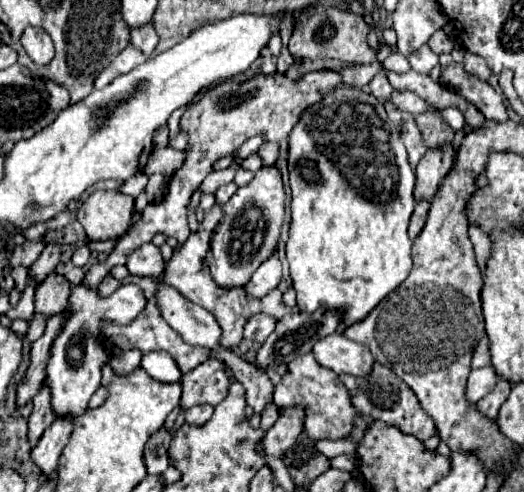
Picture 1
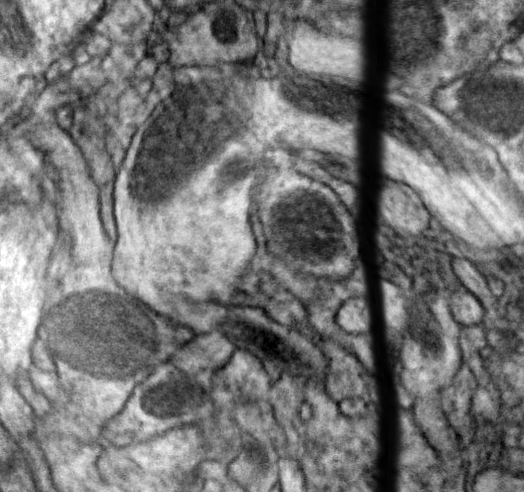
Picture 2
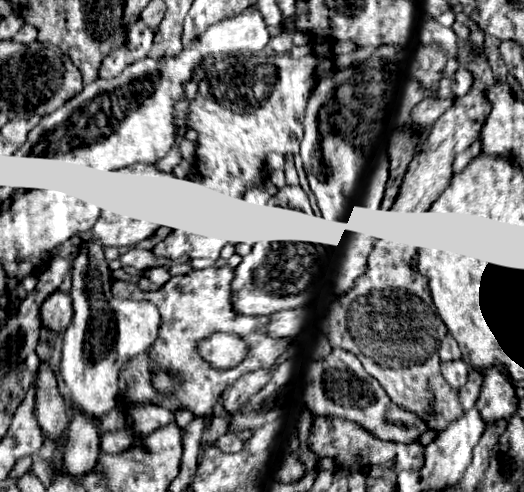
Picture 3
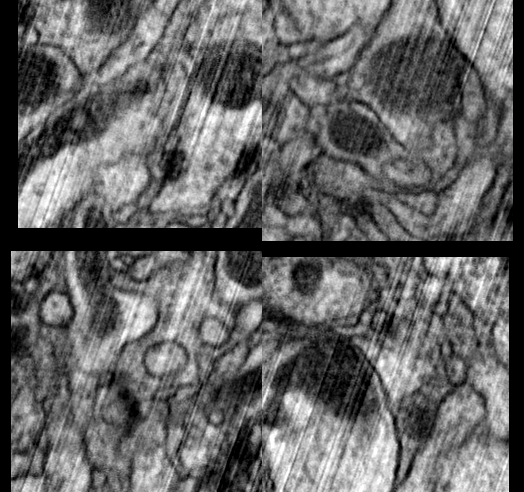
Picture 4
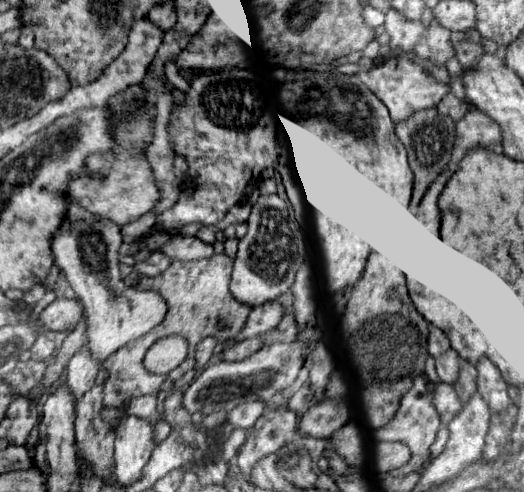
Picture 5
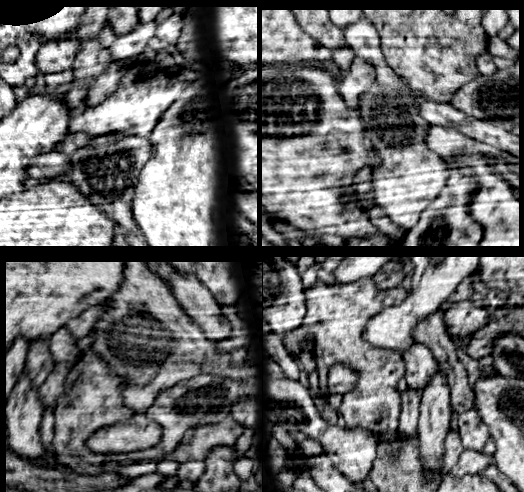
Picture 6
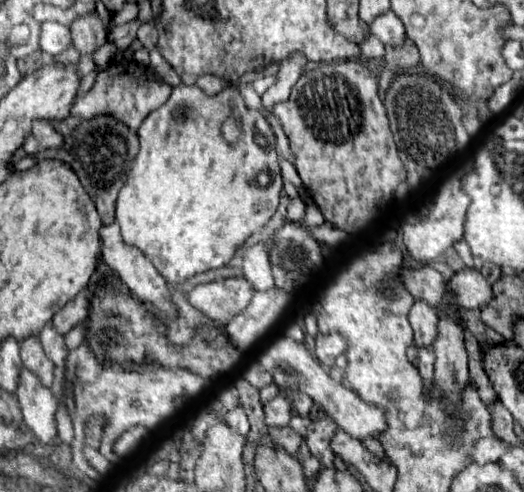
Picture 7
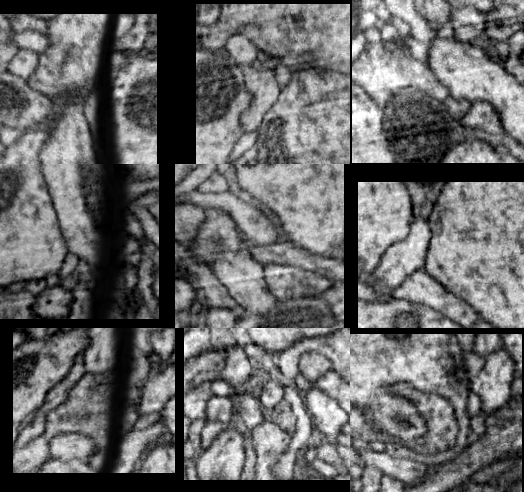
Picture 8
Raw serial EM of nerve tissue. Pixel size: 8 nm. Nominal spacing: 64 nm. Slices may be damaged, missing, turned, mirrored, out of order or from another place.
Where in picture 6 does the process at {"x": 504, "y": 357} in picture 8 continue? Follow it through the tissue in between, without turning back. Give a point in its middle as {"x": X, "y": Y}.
{"x": 23, "y": 413}

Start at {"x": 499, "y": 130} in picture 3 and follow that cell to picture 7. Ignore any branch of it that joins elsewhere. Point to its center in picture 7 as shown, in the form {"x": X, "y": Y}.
{"x": 45, "y": 95}

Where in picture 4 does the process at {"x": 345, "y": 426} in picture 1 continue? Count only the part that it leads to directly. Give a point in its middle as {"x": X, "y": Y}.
{"x": 293, "y": 113}

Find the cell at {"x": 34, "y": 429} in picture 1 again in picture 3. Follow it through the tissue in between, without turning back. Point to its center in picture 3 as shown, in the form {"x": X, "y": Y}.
{"x": 50, "y": 412}

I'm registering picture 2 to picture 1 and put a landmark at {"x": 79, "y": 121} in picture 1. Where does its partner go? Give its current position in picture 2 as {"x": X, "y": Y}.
{"x": 419, "y": 123}

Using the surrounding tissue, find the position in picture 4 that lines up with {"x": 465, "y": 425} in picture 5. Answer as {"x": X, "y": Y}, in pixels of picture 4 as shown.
{"x": 481, "y": 154}

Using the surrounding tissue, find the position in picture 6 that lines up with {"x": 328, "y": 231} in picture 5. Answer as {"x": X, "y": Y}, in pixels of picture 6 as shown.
{"x": 192, "y": 216}

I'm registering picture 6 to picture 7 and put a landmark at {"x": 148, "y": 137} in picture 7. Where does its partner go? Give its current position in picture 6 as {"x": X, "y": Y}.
{"x": 162, "y": 133}

